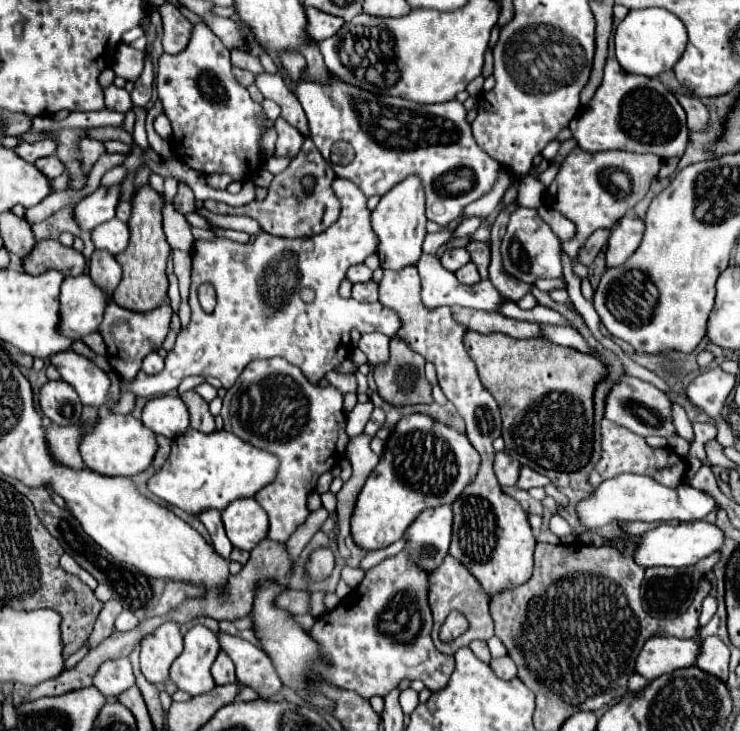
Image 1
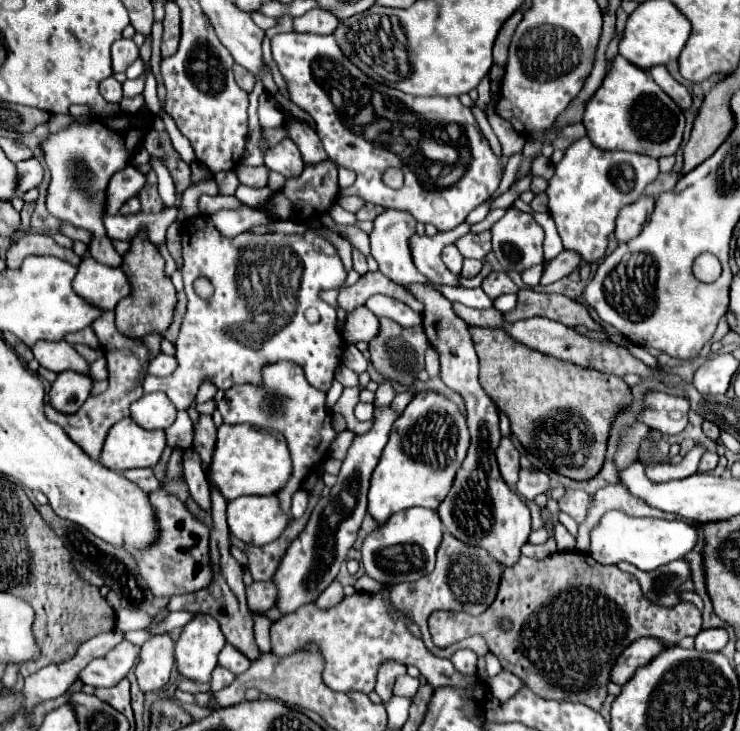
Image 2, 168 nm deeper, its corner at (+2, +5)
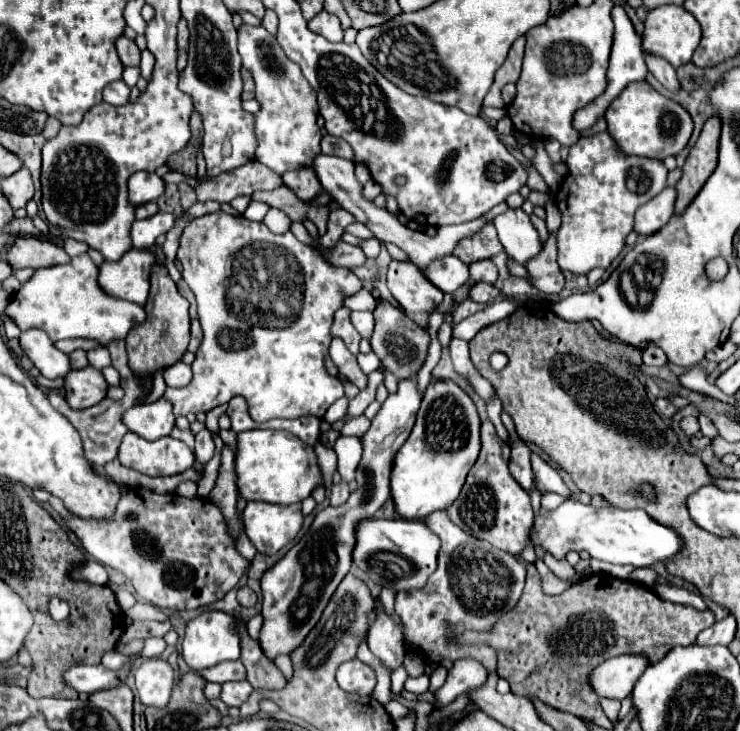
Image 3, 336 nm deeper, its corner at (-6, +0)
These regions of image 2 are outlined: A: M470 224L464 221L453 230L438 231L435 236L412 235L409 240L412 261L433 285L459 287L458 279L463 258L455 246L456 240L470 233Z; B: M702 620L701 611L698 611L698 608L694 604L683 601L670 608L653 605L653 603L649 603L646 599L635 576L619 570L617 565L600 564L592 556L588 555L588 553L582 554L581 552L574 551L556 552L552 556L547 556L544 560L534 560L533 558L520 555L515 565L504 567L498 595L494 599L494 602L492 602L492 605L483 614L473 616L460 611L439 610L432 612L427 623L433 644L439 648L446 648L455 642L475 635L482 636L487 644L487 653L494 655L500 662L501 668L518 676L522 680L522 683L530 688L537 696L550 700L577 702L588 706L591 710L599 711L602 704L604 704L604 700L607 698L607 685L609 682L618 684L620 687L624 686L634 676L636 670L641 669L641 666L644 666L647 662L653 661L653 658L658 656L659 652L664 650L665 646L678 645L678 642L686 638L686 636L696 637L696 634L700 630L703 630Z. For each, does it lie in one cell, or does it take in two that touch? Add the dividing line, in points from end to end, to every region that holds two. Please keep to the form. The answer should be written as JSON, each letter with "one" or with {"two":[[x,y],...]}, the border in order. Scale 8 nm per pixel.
{"A":{"two":[[454,244],[446,245],[441,250],[440,256],[441,261],[454,274],[458,275]]},"B":{"two":[[666,645],[656,637],[642,636],[634,639],[613,662],[609,673],[609,681]]}}

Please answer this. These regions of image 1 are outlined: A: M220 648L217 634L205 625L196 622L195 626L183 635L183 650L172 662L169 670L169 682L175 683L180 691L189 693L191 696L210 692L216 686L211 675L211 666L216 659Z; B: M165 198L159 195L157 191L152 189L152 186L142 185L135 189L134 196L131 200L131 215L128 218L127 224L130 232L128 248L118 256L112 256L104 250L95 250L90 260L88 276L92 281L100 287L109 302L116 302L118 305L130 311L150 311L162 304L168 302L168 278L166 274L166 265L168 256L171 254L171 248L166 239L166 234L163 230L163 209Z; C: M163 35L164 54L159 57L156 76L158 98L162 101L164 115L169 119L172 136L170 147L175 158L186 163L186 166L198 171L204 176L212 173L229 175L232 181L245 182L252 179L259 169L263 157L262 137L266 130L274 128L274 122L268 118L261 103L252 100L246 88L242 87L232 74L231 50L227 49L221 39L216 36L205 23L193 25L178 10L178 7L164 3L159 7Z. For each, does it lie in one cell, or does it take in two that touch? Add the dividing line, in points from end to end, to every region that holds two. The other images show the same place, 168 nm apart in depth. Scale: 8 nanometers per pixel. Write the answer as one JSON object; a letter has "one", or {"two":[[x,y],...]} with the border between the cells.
{"A":"one","B":{"two":[[115,256],[115,260],[119,264],[122,273],[112,293],[113,300]]},"C":{"two":[[194,25],[187,44],[180,52],[173,54],[165,52]]}}

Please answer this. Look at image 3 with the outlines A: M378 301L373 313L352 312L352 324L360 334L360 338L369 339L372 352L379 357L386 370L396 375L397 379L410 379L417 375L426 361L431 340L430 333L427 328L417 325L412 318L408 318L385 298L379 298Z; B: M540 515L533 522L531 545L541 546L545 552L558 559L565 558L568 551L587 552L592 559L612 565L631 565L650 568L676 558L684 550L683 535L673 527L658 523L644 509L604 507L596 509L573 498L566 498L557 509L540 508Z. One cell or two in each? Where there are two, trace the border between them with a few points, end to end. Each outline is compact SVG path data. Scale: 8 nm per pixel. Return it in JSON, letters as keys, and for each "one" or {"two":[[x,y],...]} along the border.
{"A":{"two":[[373,313],[374,328],[369,340]]},"B":"one"}

